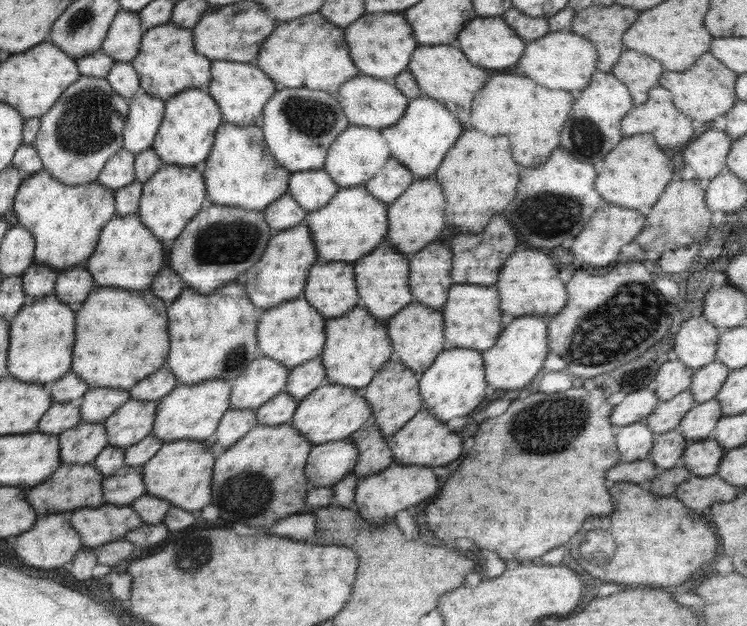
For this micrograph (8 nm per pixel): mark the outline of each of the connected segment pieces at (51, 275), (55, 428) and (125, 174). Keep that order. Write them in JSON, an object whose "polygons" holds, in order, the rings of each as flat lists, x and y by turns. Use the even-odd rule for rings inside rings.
{"polygons":[[[38,263,30,265,21,275,22,290,28,300,38,300,52,295,58,275,59,271,53,268]],[[53,403,47,413,39,420,37,432,48,435,60,435,74,428,81,420,78,403]],[[121,149,113,158,110,158,103,166,96,182,113,191,128,186,135,180,135,155]]]}

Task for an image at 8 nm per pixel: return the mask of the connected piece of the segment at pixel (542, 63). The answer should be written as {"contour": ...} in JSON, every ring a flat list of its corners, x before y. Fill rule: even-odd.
{"contour":[[552,31,546,36,526,43,524,54,520,57,520,60,516,64,516,70,518,74,526,75,534,82,538,82,540,86,546,86,550,90,565,90,574,94,574,98,578,94,582,94,582,91,589,85,593,74,597,72,597,56,598,51,593,42,590,42,582,35,574,34,572,31]]}

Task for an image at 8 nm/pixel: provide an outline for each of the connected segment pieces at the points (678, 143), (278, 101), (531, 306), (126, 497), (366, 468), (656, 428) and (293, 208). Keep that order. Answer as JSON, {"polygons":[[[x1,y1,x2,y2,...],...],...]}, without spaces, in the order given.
{"polygons":[[[658,86,650,89,646,102,634,105,633,109,626,114,621,122,621,131,624,137,651,134,662,150,675,150,677,147,687,146,693,140,695,127,692,125,692,121,693,119,677,109,672,93]],[[280,89,266,103,259,125,263,130,264,142,270,155,278,162,278,165,283,166,292,174,322,169,328,149,338,135,348,128,349,120,333,94,321,90]],[[518,250,506,260,500,269,494,287,500,295,502,324,508,326,515,318,522,316,550,318,558,314,564,306,568,293,566,285,558,278,558,268,552,258,540,250]],[[124,466,104,476,102,481,104,500,108,505,126,506,146,494,142,468]],[[372,417,360,429,350,434,346,440,357,446,359,455,352,473,360,479,378,474,395,464,387,439]],[[686,390,677,394,674,398,670,398,670,400,661,401,656,410,650,416,647,416,644,422,655,435,670,432,675,430,686,413,692,410,692,407,696,404,694,395]],[[288,193,270,204,263,214,274,233,299,225,307,216,306,211]]]}

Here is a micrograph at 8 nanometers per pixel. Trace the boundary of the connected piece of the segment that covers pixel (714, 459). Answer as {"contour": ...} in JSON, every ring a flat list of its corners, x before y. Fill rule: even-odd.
{"contour":[[714,439,688,442,680,466,699,477,716,475,725,453,725,448]]}

